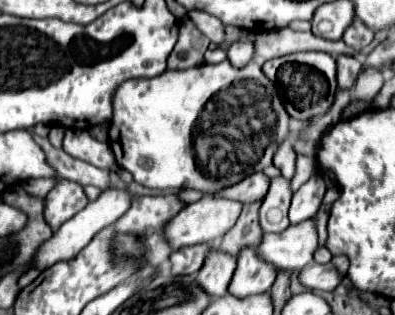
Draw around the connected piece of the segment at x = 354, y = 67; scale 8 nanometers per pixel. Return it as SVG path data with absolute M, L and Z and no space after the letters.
M351 56L337 58L337 82L341 90L353 88L359 74L361 74L361 62L357 58L351 58Z

